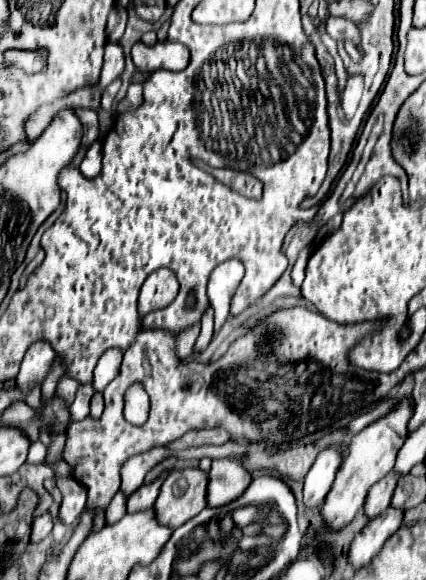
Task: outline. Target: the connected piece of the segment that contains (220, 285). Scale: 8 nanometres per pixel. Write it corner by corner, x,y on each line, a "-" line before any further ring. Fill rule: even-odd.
226,260
212,272
206,292
208,292
210,306
216,312
214,314
214,318
216,318
214,332
218,332
222,328
222,324
226,322
228,312
230,312
230,300
238,288
242,276
244,276
244,266
240,264
240,260

